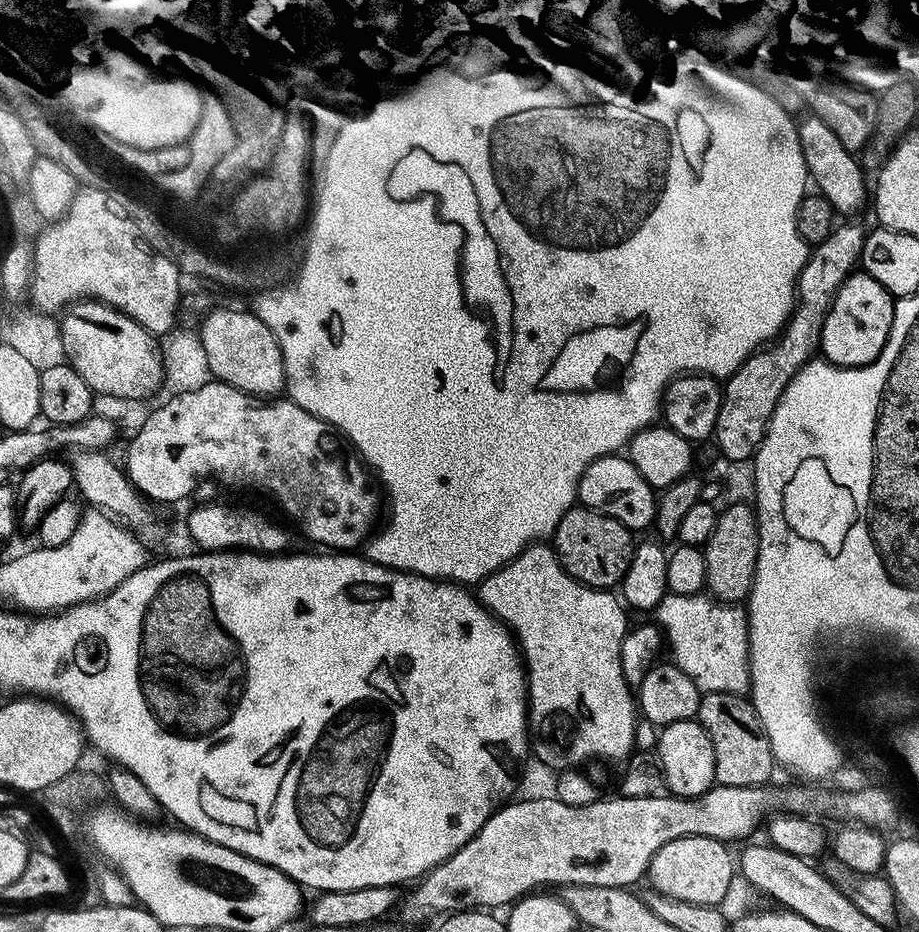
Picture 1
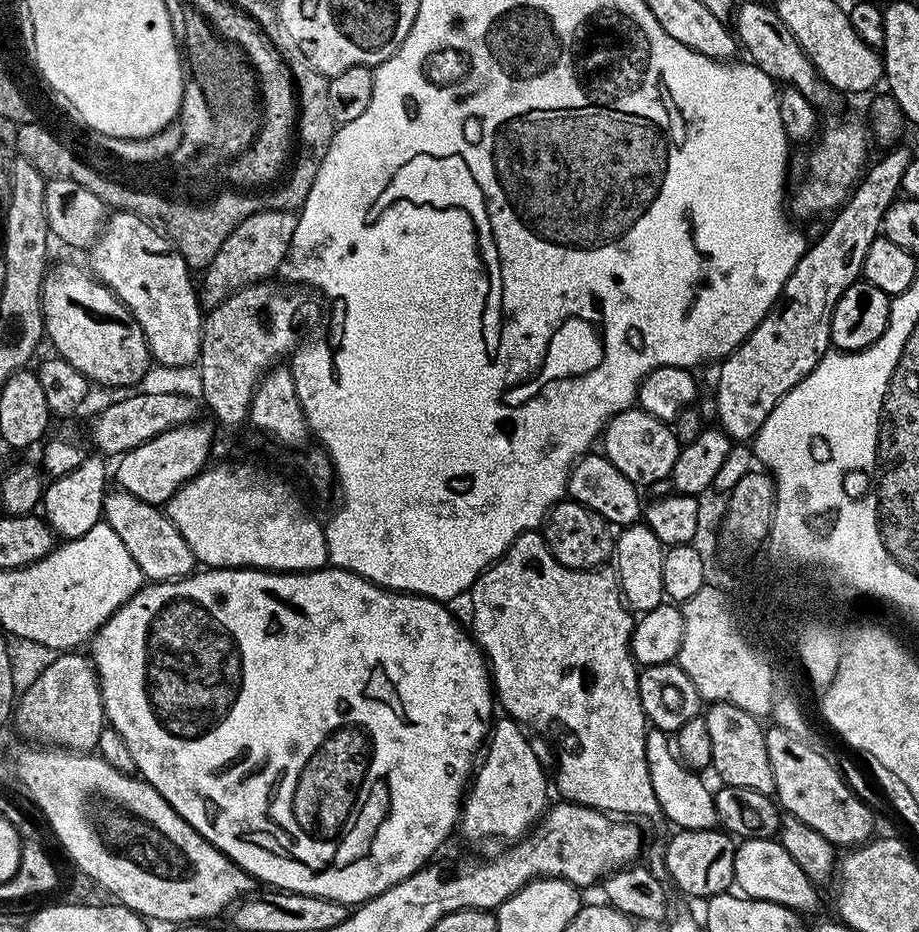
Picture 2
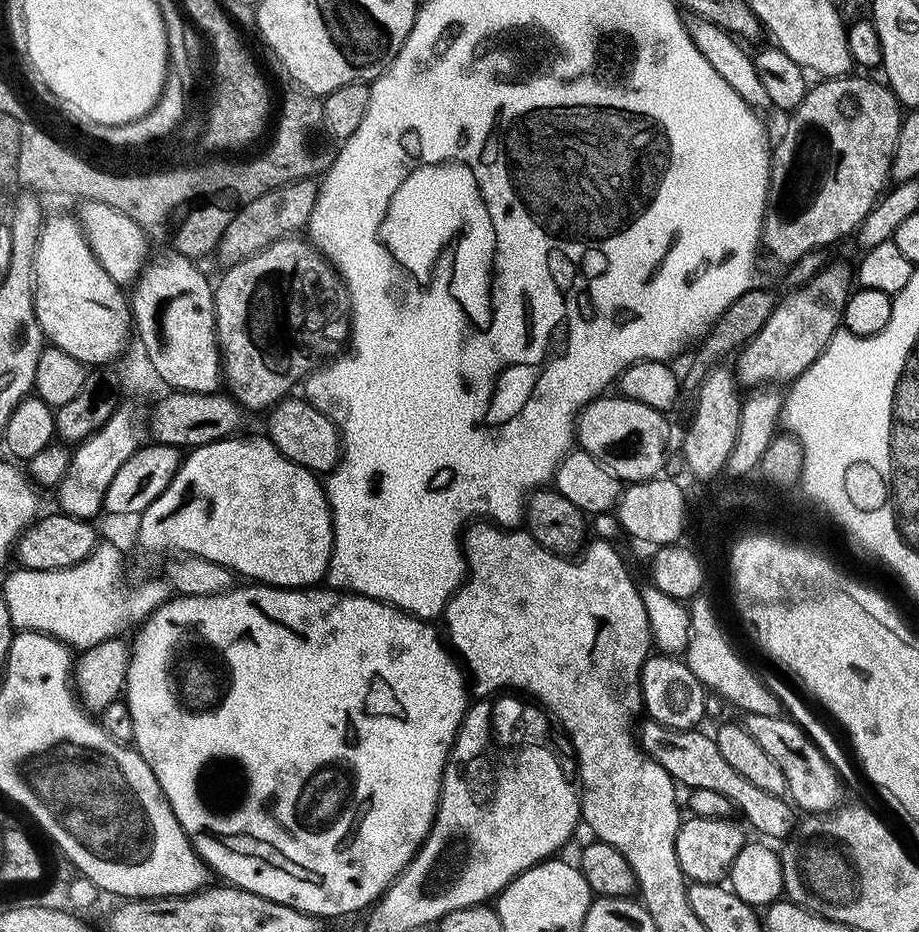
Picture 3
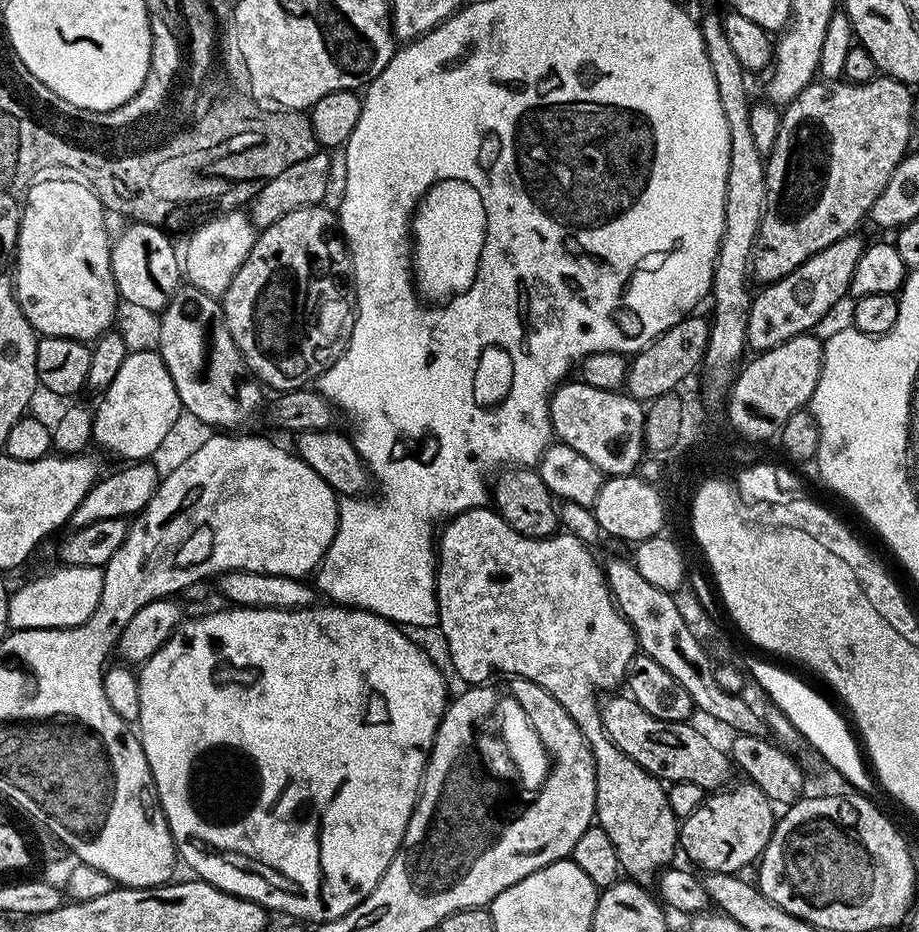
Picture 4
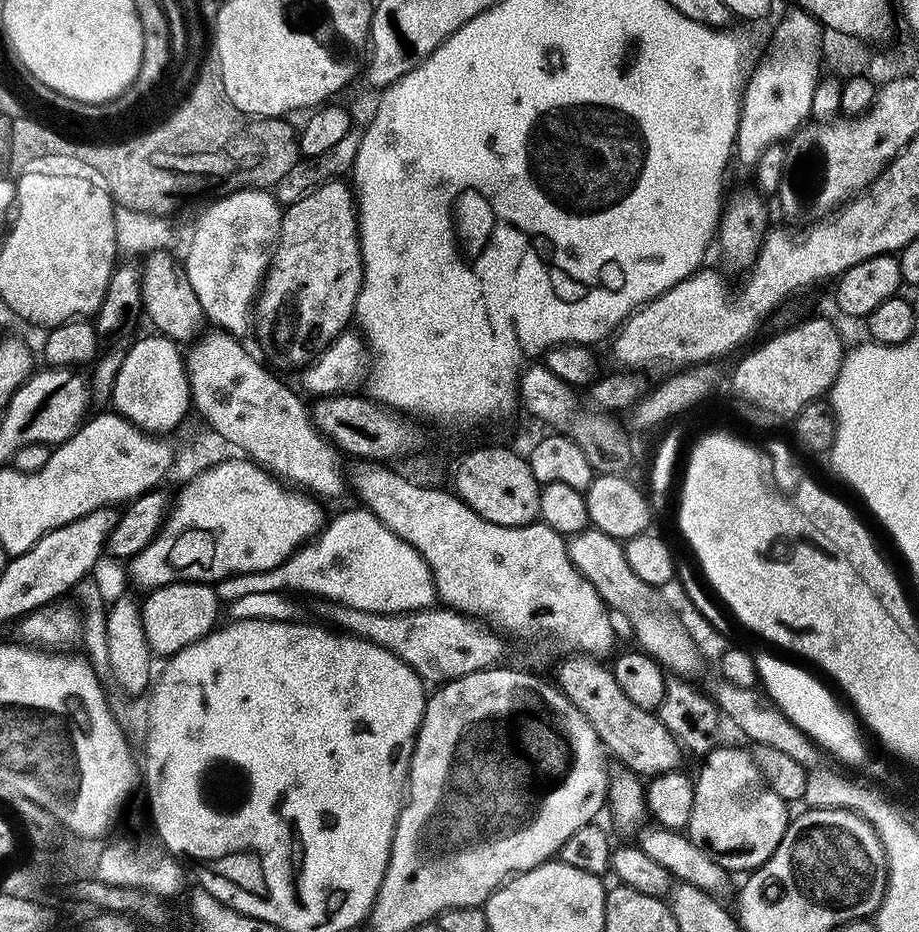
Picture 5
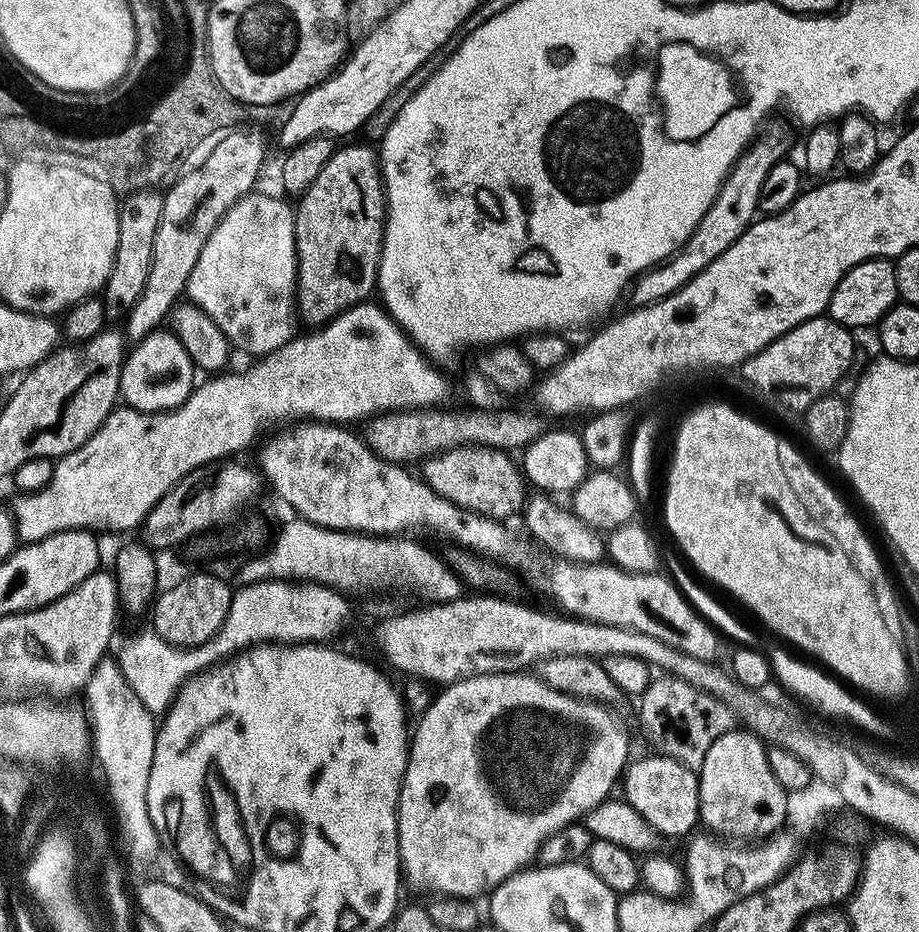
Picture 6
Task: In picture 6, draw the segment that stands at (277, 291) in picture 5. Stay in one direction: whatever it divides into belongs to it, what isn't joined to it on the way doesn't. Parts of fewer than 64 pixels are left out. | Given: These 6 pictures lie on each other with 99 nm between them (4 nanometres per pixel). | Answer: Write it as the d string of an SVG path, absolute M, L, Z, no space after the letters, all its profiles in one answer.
M361 142L362 144L348 144L337 147L333 152L330 162L322 166L318 178L314 178L311 186L299 197L300 205L297 203L294 208L296 217L296 266L298 275L296 277L296 307L298 309L299 319L304 319L311 326L327 324L333 320L340 312L345 312L347 308L352 308L356 304L363 304L373 295L376 288L376 275L380 265L380 251L384 241L384 218L386 215L386 201L384 199L384 182L380 175L380 158L377 149L371 143Z

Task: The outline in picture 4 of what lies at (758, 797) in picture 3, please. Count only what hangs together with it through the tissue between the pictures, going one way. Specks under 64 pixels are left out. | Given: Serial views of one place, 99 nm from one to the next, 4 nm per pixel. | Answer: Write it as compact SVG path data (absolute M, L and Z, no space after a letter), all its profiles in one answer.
M620 694L609 695L600 709L604 729L614 746L638 762L642 770L669 785L694 782L694 786L705 790L720 790L729 783L727 780L731 778L732 772L734 776L734 765L729 753L712 747L705 736L694 730L691 722L654 718L654 714L646 714L646 710L642 710L636 700L627 695L616 695Z

